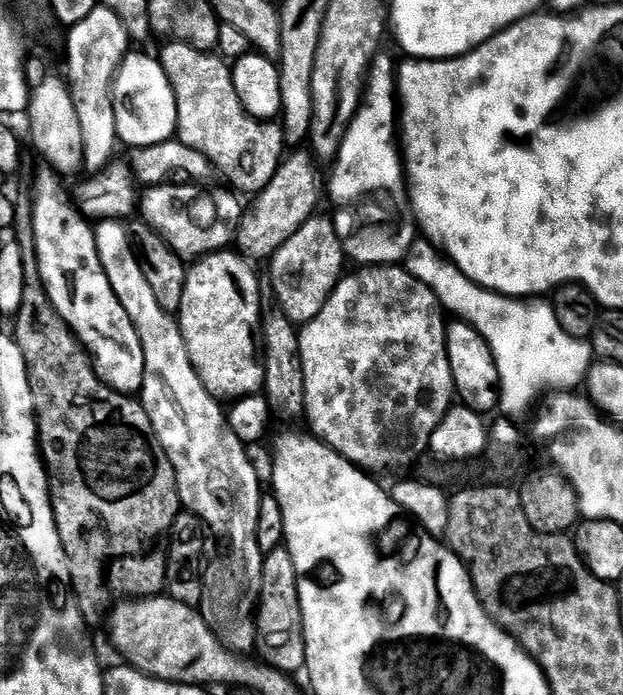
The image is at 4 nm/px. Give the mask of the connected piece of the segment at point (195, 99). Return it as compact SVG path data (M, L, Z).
M173 39L171 43L158 52L158 59L166 70L166 76L170 78L178 102L176 130L179 140L186 146L206 154L217 169L222 168L225 174L237 184L235 185L237 189L245 188L246 191L252 192L251 194L259 194L268 185L270 178L274 178L274 174L285 158L286 137L283 127L276 122L260 120L259 117L252 116L245 110L244 103L240 101L240 95L234 86L229 61L224 56L215 51L204 51L185 40Z

